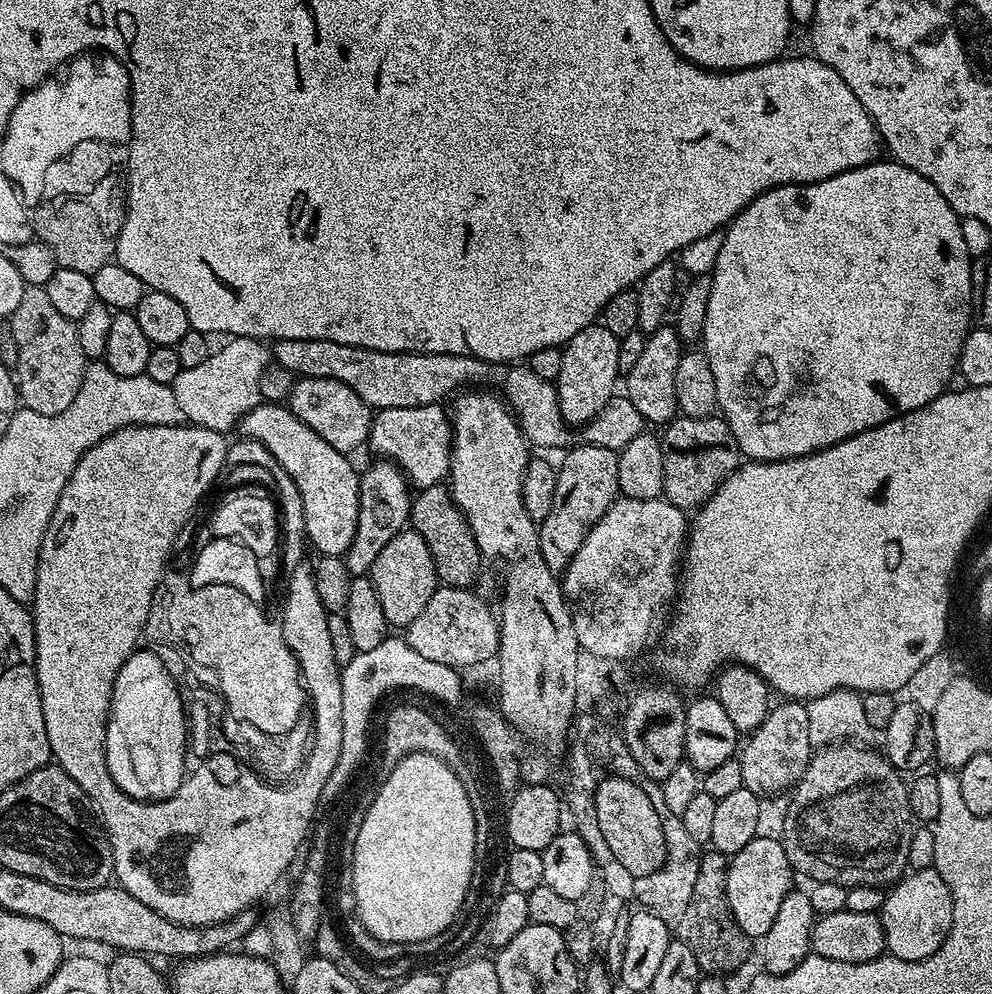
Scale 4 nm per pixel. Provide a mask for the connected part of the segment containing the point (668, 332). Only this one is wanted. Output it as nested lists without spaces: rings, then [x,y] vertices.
[[[665,326],[647,333],[642,354],[638,357],[628,375],[622,380],[622,392],[642,414],[642,418],[649,425],[660,424],[667,426],[676,419],[680,412],[678,394],[674,390],[674,377],[678,370],[678,362],[683,358],[686,348],[675,327]]]

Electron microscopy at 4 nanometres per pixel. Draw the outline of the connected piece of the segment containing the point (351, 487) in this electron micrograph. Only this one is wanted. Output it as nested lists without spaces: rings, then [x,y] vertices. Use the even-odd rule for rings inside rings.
[[[261,402],[257,408],[244,415],[238,425],[239,431],[250,440],[257,440],[274,456],[283,470],[297,483],[298,491],[302,496],[302,505],[305,510],[305,530],[307,543],[317,548],[320,556],[343,557],[348,551],[350,542],[354,542],[354,534],[358,526],[358,506],[360,505],[360,472],[351,464],[345,453],[334,450],[330,442],[318,438],[306,422],[302,422],[284,404],[270,404]]]

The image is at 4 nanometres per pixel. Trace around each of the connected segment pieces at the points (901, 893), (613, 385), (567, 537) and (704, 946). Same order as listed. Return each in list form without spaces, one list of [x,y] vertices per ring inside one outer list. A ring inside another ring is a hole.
[[[935,867],[912,870],[887,889],[879,918],[884,931],[885,949],[897,960],[918,962],[930,958],[950,934],[952,895]]]
[[[594,323],[578,330],[574,338],[562,348],[562,370],[555,380],[556,393],[560,399],[560,409],[564,419],[572,426],[589,424],[617,395],[621,374],[618,368],[618,350],[621,337],[610,334],[600,323]]]
[[[577,443],[563,453],[564,461],[559,461],[554,486],[554,506],[550,514],[539,521],[540,553],[554,573],[563,573],[568,563],[578,554],[578,546],[586,542],[586,534],[610,510],[610,506],[620,496],[618,486],[618,455],[602,446]]]
[[[715,850],[705,851],[701,855],[694,893],[674,930],[675,937],[686,942],[690,950],[693,950],[700,970],[711,975],[732,974],[745,965],[752,944],[751,939],[733,922],[732,912],[729,910],[725,894],[728,861],[726,856]]]

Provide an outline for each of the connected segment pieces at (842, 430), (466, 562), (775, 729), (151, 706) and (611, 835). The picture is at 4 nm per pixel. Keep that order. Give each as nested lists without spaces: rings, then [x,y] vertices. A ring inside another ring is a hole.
[[[881,159],[879,162],[867,164],[861,168],[855,168],[849,172],[843,172],[837,176],[831,176],[825,180],[819,180],[813,184],[784,184],[780,188],[772,188],[769,192],[763,192],[757,200],[750,201],[732,219],[731,224],[727,225],[726,231],[724,232],[722,250],[718,250],[718,262],[714,266],[714,270],[710,273],[712,285],[710,286],[710,302],[706,306],[702,351],[706,359],[710,362],[710,371],[714,373],[714,386],[718,386],[719,411],[722,413],[725,422],[730,426],[730,430],[738,442],[741,453],[749,461],[789,460],[790,458],[798,458],[799,456],[808,456],[811,452],[829,448],[846,438],[857,436],[871,428],[877,428],[878,425],[884,424],[888,420],[893,420],[896,416],[918,410],[945,392],[951,372],[958,368],[960,351],[964,345],[964,339],[968,337],[970,325],[972,324],[970,270],[972,269],[973,257],[969,256],[966,250],[966,241],[962,238],[961,217],[956,215],[956,212],[950,206],[950,202],[946,202],[946,198],[942,198],[938,186],[934,186],[934,182],[922,178],[922,174],[910,170],[904,164],[897,164],[891,159],[888,159],[889,161],[883,160]]]
[[[444,484],[419,489],[412,498],[411,531],[422,534],[430,554],[434,558],[436,579],[441,585],[471,589],[480,572],[482,557],[480,547],[470,530],[468,520],[460,513],[460,507],[452,501],[452,493]]]
[[[784,700],[780,703],[782,704],[773,705],[769,709],[762,726],[747,737],[748,742],[745,748],[743,745],[739,757],[744,787],[761,798],[767,798],[767,796],[778,794],[784,789],[787,791],[790,787],[793,787],[804,772],[805,766],[811,760],[811,754],[814,750],[810,742],[809,712],[807,707],[801,701]]]
[[[139,649],[132,653],[130,658],[123,663],[122,668],[118,672],[118,678],[115,679],[114,690],[111,694],[111,708],[108,711],[107,722],[107,768],[110,770],[111,777],[123,792],[133,800],[143,800],[145,803],[156,803],[158,800],[168,800],[176,795],[181,782],[186,775],[186,758],[188,759],[188,733],[187,722],[185,717],[185,708],[182,704],[180,688],[177,688],[173,676],[170,674],[167,666],[162,662],[161,658],[152,652]]]
[[[612,774],[597,787],[596,808],[598,826],[602,826],[602,834],[606,838],[606,846],[630,870],[634,877],[649,876],[660,871],[668,855],[662,815],[654,810],[654,802],[644,793],[641,785],[635,780],[623,780],[620,774]]]

